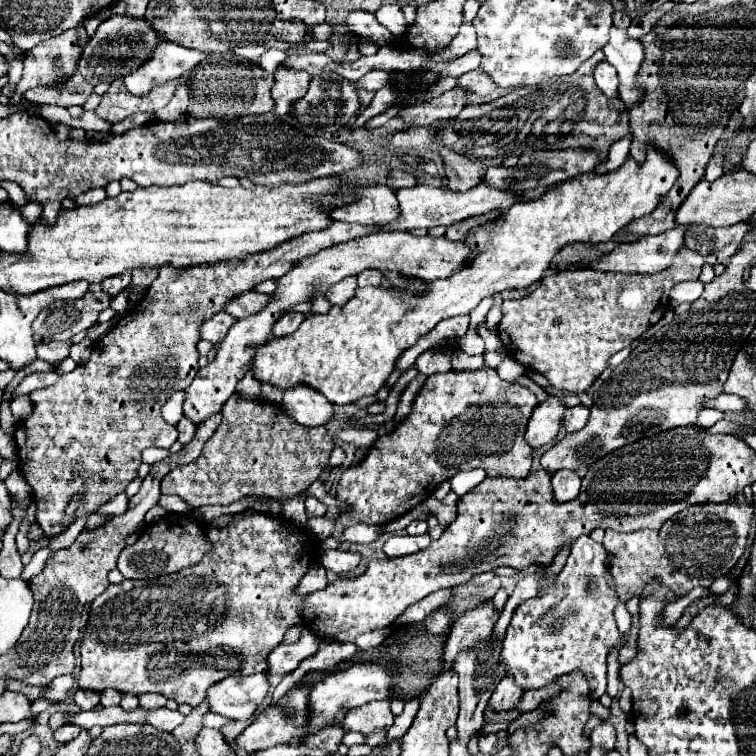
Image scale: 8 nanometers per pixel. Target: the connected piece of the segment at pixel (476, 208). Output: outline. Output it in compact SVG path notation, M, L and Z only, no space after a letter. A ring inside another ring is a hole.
M480 183L478 187L470 189L470 191L464 191L464 193L454 193L450 189L436 189L436 187L430 187L430 185L416 185L412 189L398 189L396 191L396 197L400 201L400 219L390 223L390 227L384 227L386 231L412 231L416 227L434 227L434 225L452 225L452 223L458 223L458 221L464 221L468 217L478 217L478 215L484 215L484 213L490 213L494 209L500 209L500 211L508 211L514 203L518 203L518 195L512 193L512 191L500 191L500 189L494 189L486 183Z

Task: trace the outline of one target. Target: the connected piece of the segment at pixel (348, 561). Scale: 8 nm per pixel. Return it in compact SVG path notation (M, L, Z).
M330 549L320 557L320 563L324 569L334 571L334 573L348 573L354 571L360 565L362 555L356 551L340 551L340 549Z

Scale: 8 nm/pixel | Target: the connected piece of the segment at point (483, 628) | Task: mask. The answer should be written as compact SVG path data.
M492 601L486 607L470 607L470 611L464 611L448 633L444 645L444 669L452 669L458 653L474 649L478 643L486 643L496 621L498 613L494 611Z

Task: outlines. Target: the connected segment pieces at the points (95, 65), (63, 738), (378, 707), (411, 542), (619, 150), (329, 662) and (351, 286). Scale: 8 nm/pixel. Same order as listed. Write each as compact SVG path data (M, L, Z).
M114 15L112 19L106 19L98 27L94 37L86 43L82 57L78 61L78 71L84 75L86 81L90 81L94 85L98 85L102 81L112 83L114 79L122 79L130 71L134 71L134 67L138 67L138 63L142 63L142 59L146 59L146 51L150 51L150 47L154 47L154 39L160 39L160 37L146 19Z
M68 723L68 725L62 725L60 729L56 729L54 739L56 739L56 741L60 741L60 743L68 743L68 741L72 741L74 737L78 737L78 733L80 733L80 731L82 731L82 729L80 729L78 725Z
M374 701L366 707L358 707L356 711L350 711L346 719L340 723L340 727L348 731L358 731L362 735L372 735L374 731L388 729L394 721L394 715L390 711L390 701Z
M392 535L386 543L384 543L384 555L388 559L394 557L404 557L404 555L412 555L418 553L422 549L426 549L430 543L428 535Z
M629 130L624 137L610 146L608 160L598 165L594 171L598 174L605 174L620 167L630 155L630 147L628 146L631 144L632 139L633 133Z
M322 641L320 649L316 655L304 659L300 663L300 667L294 671L296 673L296 681L302 677L302 673L308 671L322 671L322 669L330 669L336 667L340 661L350 659L354 653L358 651L358 647L354 643L334 643L334 641Z
M346 277L346 279L342 279L342 281L338 281L338 283L334 283L334 287L330 287L330 291L328 291L328 301L332 303L332 305L344 305L344 303L348 303L354 295L356 295L356 289L358 289L358 285L356 285L356 277Z

